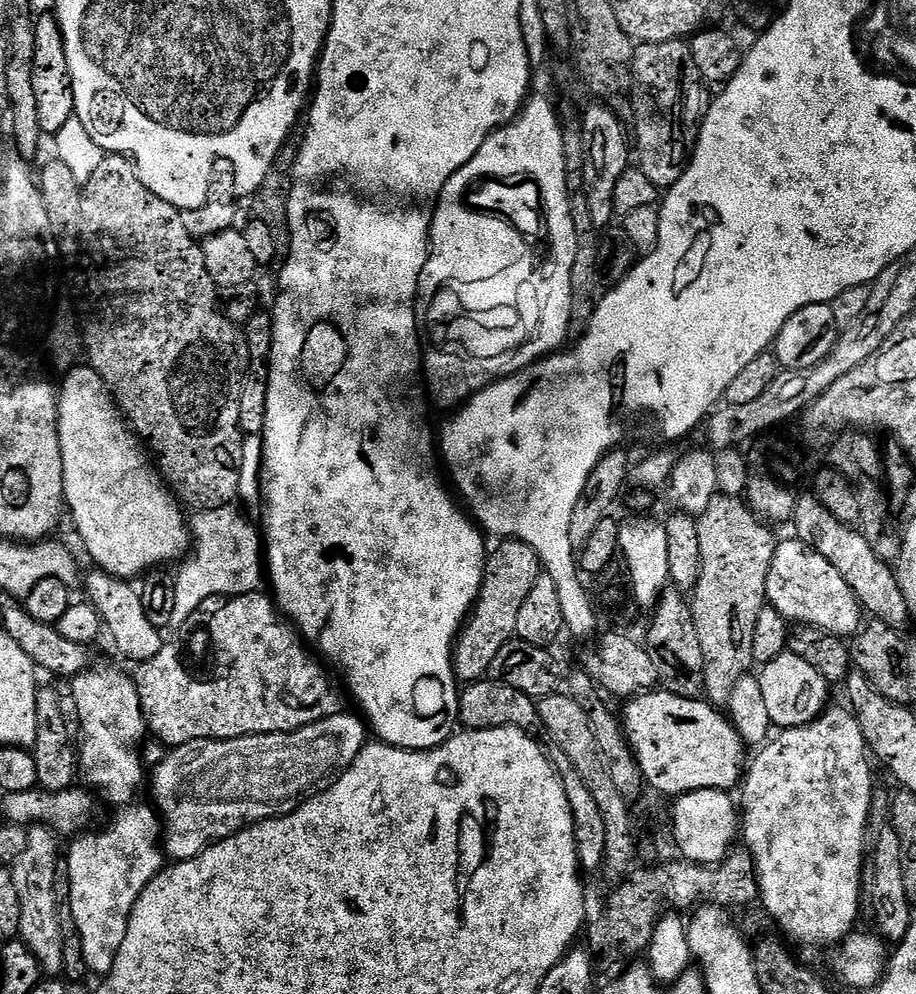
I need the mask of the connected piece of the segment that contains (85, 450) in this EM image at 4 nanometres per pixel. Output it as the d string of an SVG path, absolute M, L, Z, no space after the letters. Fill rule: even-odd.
M91 366L80 367L73 367L67 373L68 381L64 384L64 397L60 400L58 411L60 449L64 463L64 498L67 511L72 511L76 532L85 550L92 555L96 563L93 565L109 576L133 578L139 572L144 574L157 566L168 566L164 564L178 559L180 555L183 557L189 551L190 532L186 527L186 516L184 520L177 497L166 487L145 445L122 415L107 384Z

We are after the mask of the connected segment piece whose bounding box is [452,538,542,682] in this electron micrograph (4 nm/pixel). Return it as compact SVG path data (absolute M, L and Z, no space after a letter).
M511 538L505 539L501 544L504 545L487 565L476 606L454 641L452 666L456 669L457 677L464 682L483 680L495 664L497 667L509 644L517 639L518 614L530 590L534 590L534 582L542 574L540 555L529 544Z

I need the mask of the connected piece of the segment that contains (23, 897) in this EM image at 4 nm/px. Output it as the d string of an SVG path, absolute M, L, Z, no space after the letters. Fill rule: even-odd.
M36 826L28 832L28 845L11 869L20 895L19 935L49 977L56 978L64 970L62 930L59 929L59 906L55 900L55 875L62 864L62 848L56 841L57 833L48 826Z

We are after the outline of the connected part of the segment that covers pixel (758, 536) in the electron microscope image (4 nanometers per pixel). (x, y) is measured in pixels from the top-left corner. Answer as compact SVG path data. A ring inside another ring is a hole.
M717 495L712 501L712 504L705 510L703 516L698 520L701 540L701 562L702 574L700 581L696 583L696 590L694 593L694 619L696 622L696 633L698 634L698 642L702 642L702 654L706 658L706 692L709 697L717 705L727 705L728 699L732 696L734 686L738 686L738 682L744 676L749 675L753 671L756 659L752 651L754 650L754 622L758 622L758 614L762 614L762 610L766 606L768 598L768 591L766 590L766 582L770 578L770 564L774 562L774 554L776 553L776 545L778 543L778 536L775 536L773 529L767 523L761 521L760 517L748 507L743 499L736 496Z

